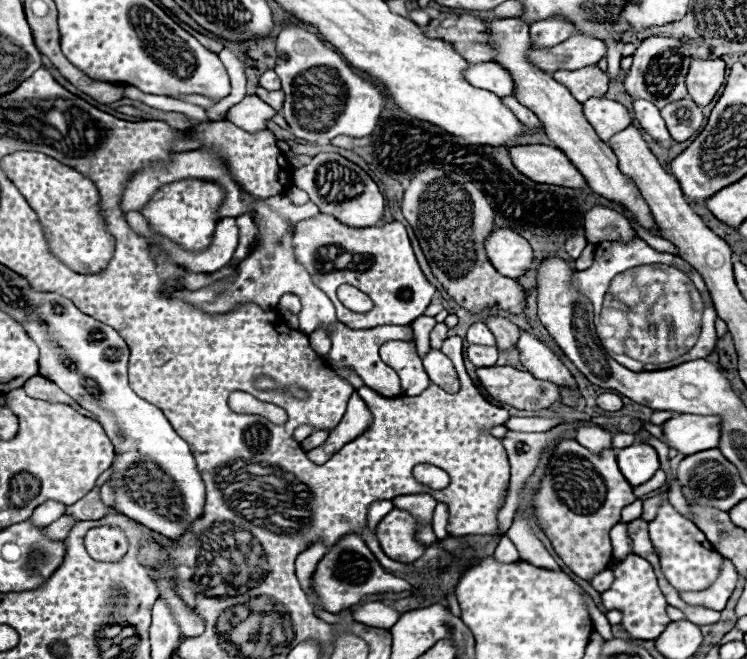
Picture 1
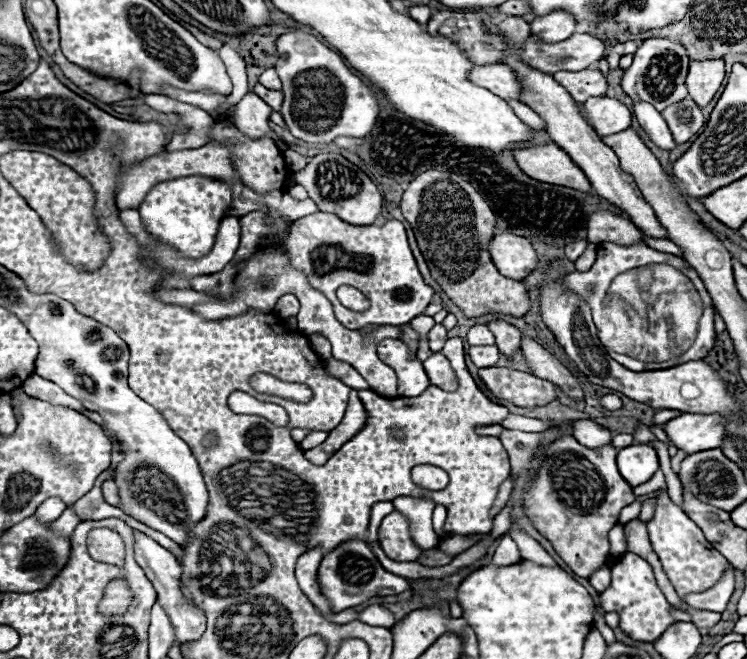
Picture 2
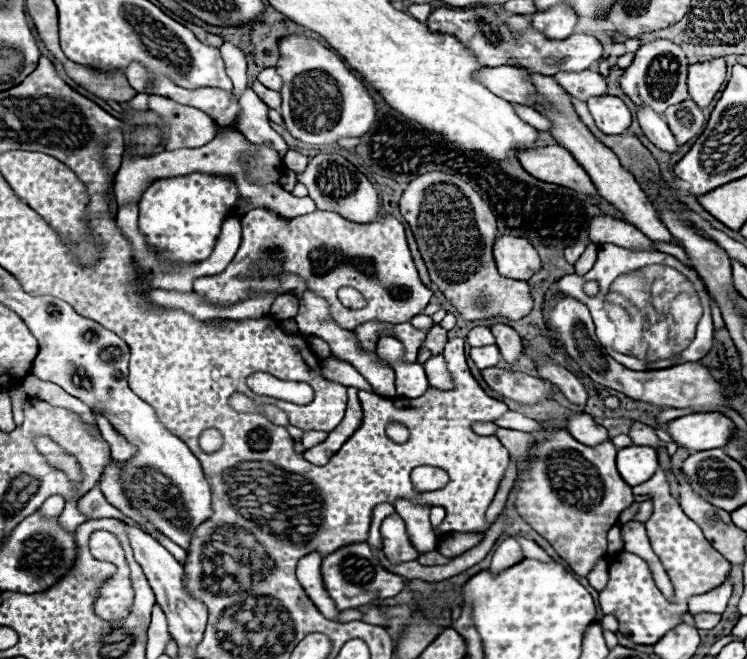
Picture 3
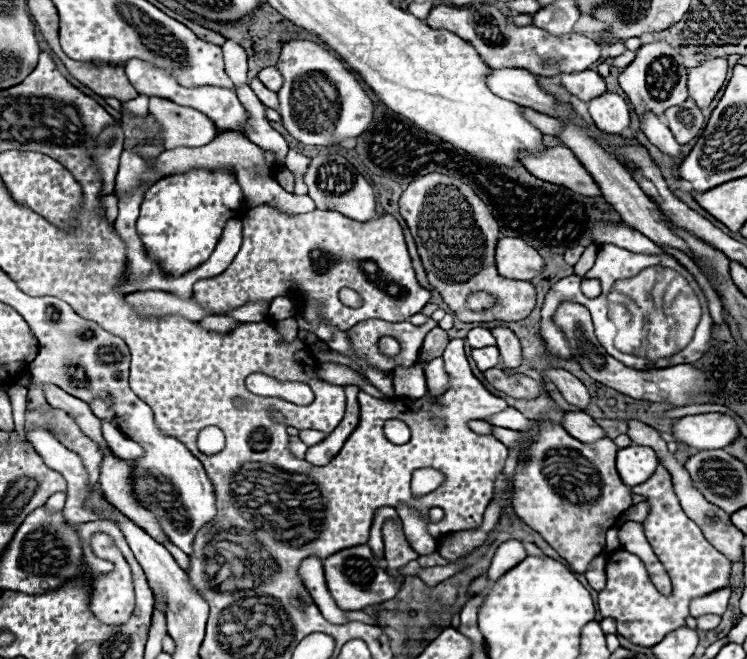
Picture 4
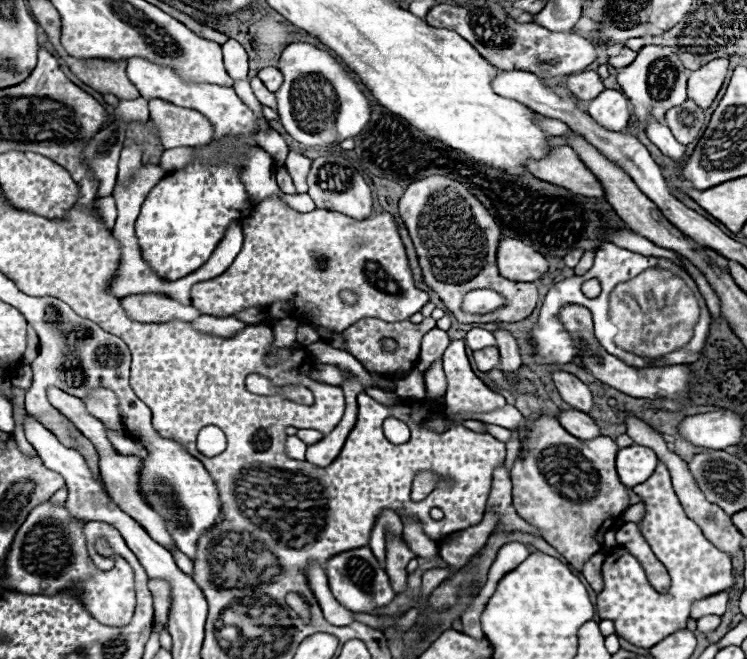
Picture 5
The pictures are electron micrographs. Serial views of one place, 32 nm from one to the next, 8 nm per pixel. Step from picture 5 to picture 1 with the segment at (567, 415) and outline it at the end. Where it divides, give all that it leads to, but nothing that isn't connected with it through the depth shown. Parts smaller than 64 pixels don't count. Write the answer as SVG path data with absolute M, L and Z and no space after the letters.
M582 426L576 430L578 436L576 440L588 448L592 454L600 454L604 448L612 448L612 434L604 428L596 428L596 426Z

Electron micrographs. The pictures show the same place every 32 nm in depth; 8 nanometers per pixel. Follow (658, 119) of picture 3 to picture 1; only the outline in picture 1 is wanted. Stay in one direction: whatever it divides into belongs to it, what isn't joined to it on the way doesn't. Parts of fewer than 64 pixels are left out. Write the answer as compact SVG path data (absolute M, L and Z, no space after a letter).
M634 100L634 112L636 112L636 118L640 122L640 126L660 144L664 142L670 142L670 132L666 130L666 124L660 116L660 110L656 108L656 104L648 102L648 100Z

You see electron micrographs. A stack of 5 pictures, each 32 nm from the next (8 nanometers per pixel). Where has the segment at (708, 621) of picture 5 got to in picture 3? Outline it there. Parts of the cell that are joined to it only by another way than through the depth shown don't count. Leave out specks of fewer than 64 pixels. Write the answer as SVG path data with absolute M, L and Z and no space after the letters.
M702 612L702 614L694 614L694 622L696 628L714 628L720 622L720 614L710 614L710 612Z

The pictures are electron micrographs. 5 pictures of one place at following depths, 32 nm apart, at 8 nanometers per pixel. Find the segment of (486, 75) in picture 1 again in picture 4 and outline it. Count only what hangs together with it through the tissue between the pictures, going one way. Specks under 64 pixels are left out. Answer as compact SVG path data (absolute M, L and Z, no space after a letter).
M496 68L486 76L486 84L496 96L512 100L520 106L534 108L548 116L566 116L568 110L546 94L528 70L522 68Z

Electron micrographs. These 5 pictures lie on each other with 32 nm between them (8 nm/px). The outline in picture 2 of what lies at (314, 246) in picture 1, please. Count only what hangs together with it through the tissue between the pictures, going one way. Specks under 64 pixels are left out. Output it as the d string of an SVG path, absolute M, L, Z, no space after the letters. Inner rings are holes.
M316 212L314 216L300 218L296 224L292 224L286 236L288 250L292 252L292 264L304 270L308 278L312 278L316 288L330 300L336 319L350 330L358 330L368 324L408 324L426 310L430 298L434 296L434 288L424 282L412 256L406 230L398 220L380 222L380 226L352 226L348 222L342 222L334 214ZM346 254L352 256L352 268L338 266L340 258ZM342 284L362 290L362 294L366 294L370 300L370 308L366 312L354 312L344 307L336 296L338 286Z

